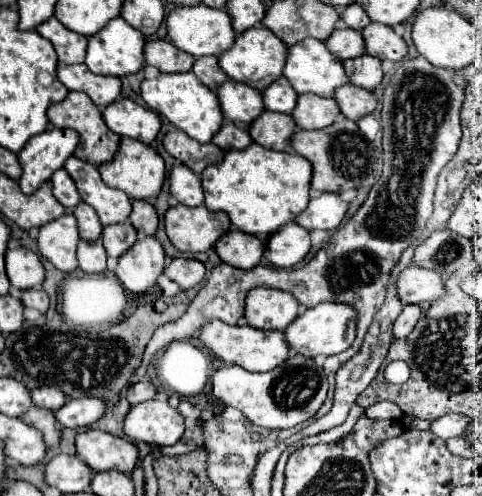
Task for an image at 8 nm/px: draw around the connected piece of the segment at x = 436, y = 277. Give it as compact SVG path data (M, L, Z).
M413 264L399 274L397 292L403 304L437 300L445 296L445 278L435 270L427 270Z

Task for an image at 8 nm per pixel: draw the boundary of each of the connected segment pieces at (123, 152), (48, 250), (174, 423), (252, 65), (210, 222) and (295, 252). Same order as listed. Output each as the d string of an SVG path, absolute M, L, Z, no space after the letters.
M123 138L117 150L117 156L111 162L99 166L101 178L107 186L123 190L131 200L155 200L161 194L165 182L165 162L163 158L147 144L141 144L133 138Z
M71 212L45 224L39 230L37 238L39 252L55 268L63 272L73 272L77 268L77 256L75 256L77 242L79 242L79 230L77 230L77 220Z
M149 400L133 406L125 418L125 434L151 446L171 446L181 440L185 418L167 400Z
M257 26L257 28L249 28L245 34L237 36L233 48L229 48L225 54L221 54L219 66L227 72L227 76L231 80L251 84L257 90L265 90L271 82L275 82L283 74L287 52L289 52L289 48L287 48L287 44L283 44L283 40L279 40L269 28Z
M177 204L165 214L165 230L177 250L205 252L231 230L231 220L225 212L211 212L205 206L187 208Z
M289 222L269 238L265 256L277 268L291 268L299 264L309 254L309 250L311 250L309 230L305 230L297 222Z

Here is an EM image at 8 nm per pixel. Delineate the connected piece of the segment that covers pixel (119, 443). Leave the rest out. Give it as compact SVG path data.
M87 430L77 434L77 454L91 466L93 472L117 470L131 474L139 464L139 448L127 440L103 430Z

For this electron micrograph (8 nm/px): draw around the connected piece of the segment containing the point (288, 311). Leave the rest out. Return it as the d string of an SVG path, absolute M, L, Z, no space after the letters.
M253 288L245 300L245 318L249 326L263 330L285 330L299 314L299 302L293 294L271 288Z

